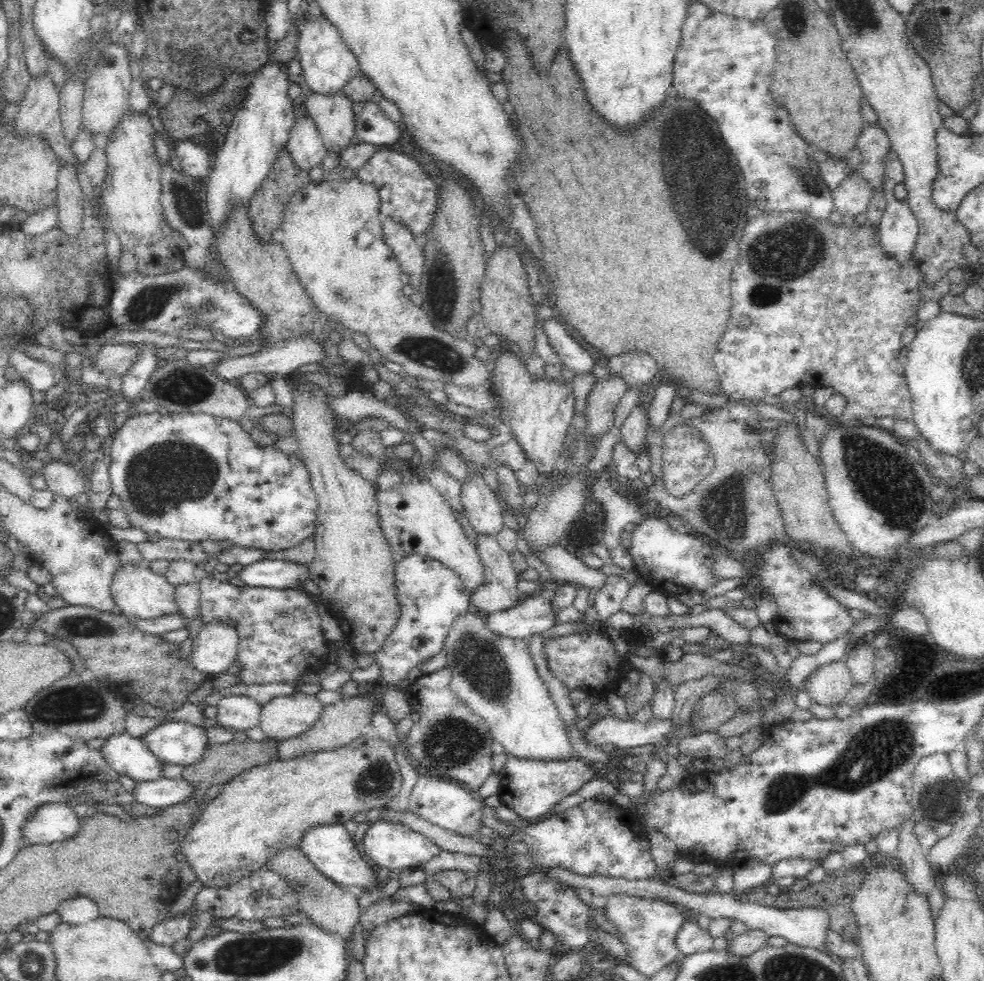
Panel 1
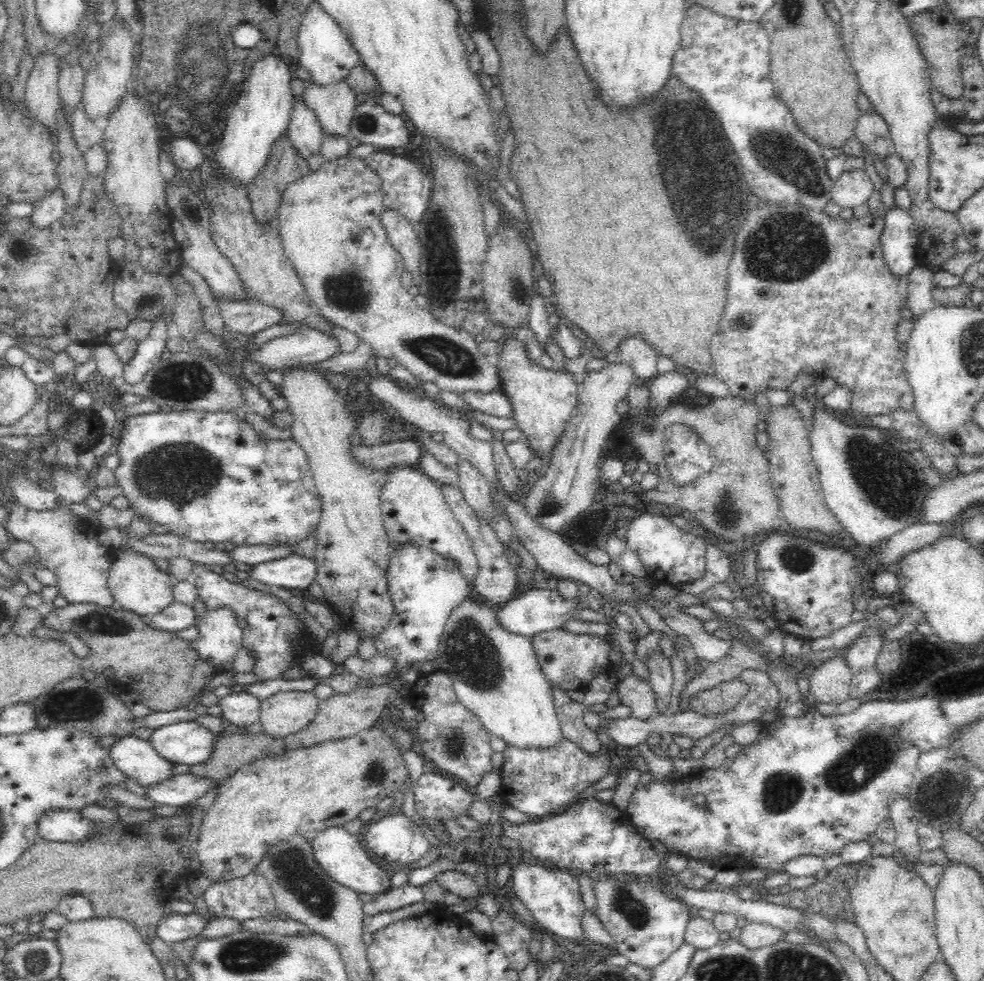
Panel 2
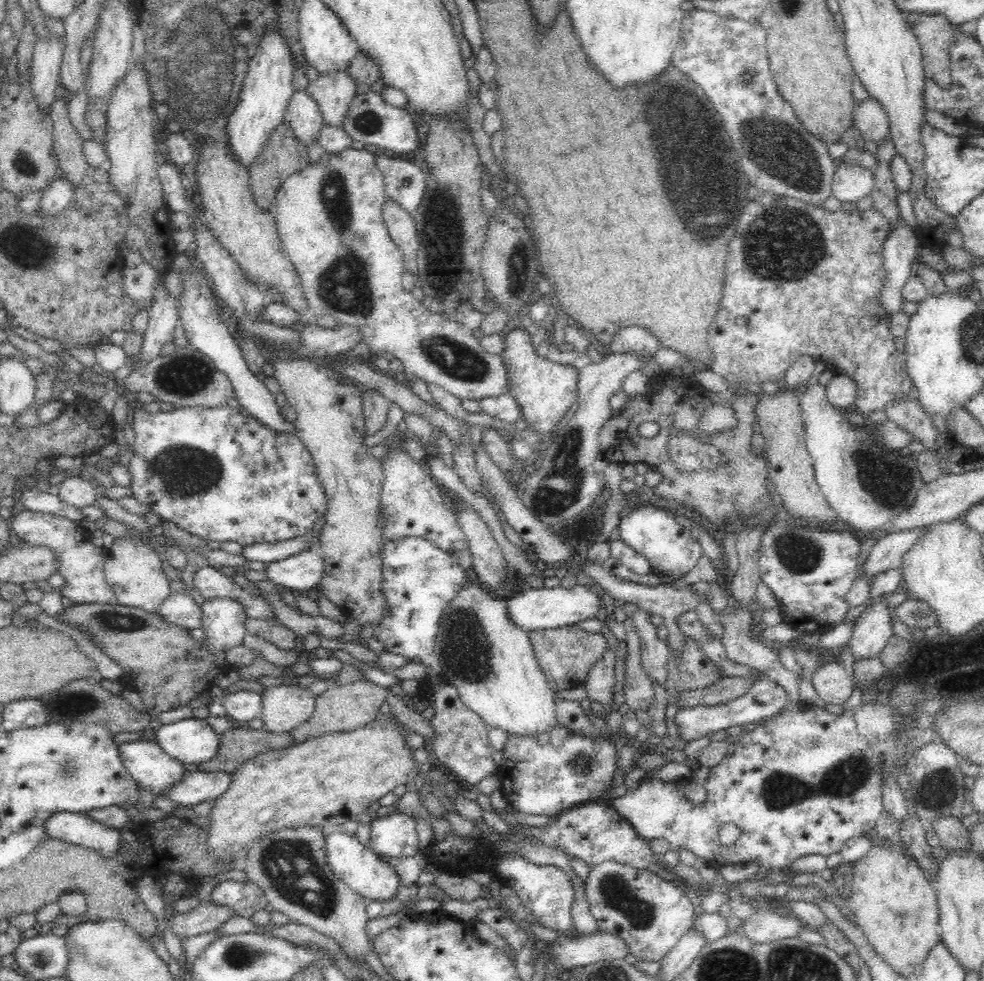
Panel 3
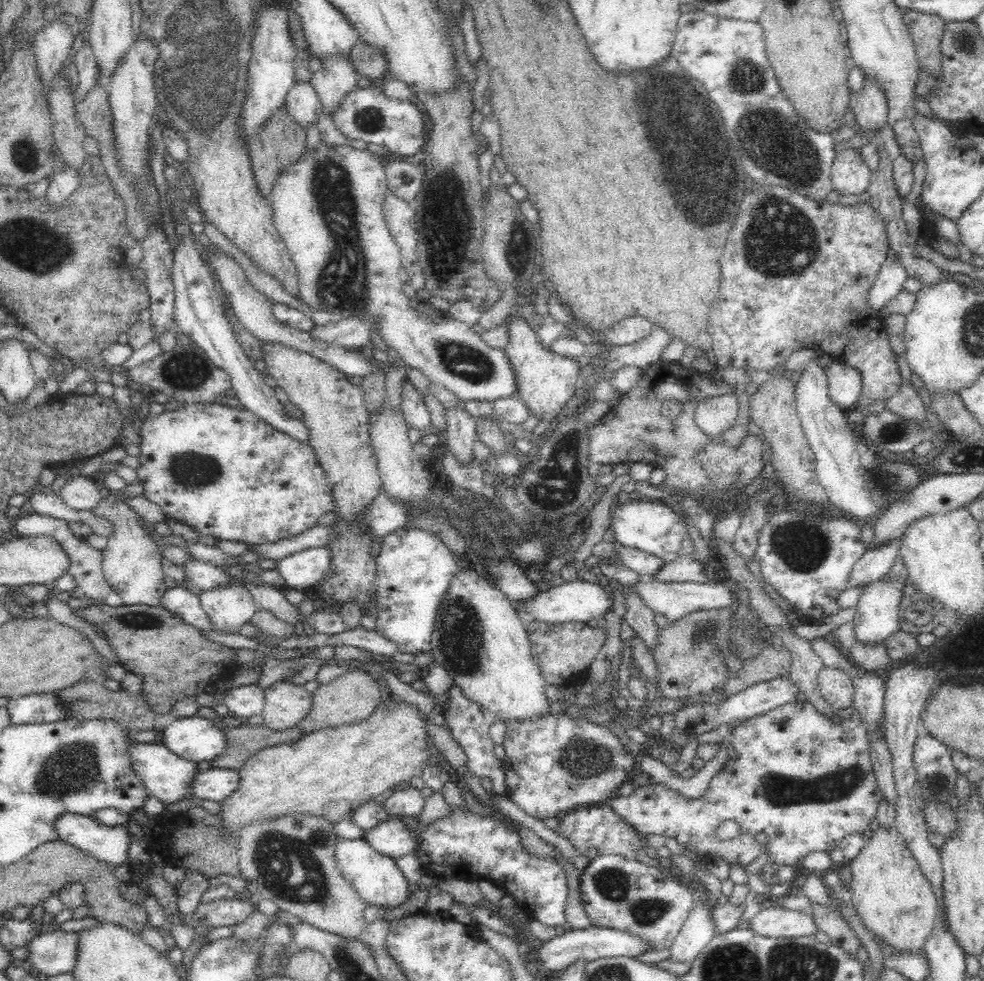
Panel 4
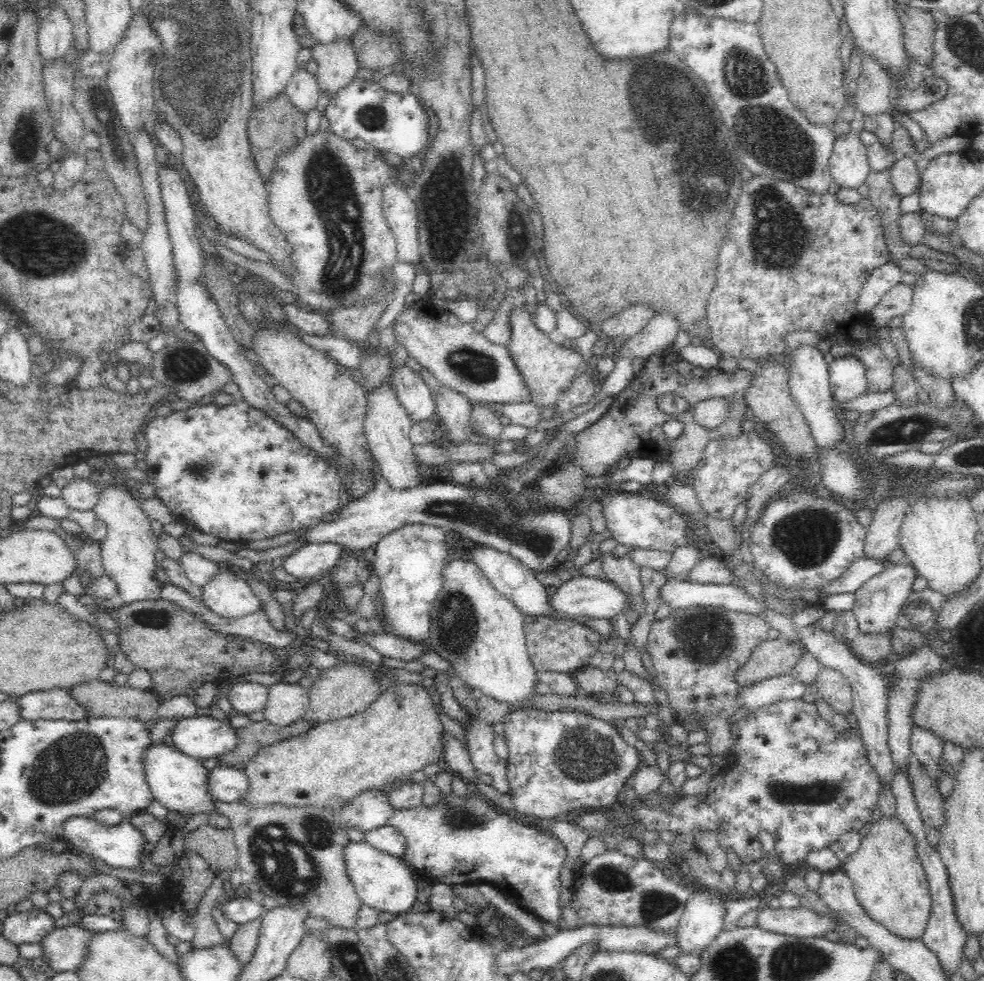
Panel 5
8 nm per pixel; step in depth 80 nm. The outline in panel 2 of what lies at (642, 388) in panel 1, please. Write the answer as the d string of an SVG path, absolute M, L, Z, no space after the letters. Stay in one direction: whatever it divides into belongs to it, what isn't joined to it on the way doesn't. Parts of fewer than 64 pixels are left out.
M626 337L621 345L605 355L605 364L624 363L632 369L634 378L654 378L658 356L652 346L640 337Z

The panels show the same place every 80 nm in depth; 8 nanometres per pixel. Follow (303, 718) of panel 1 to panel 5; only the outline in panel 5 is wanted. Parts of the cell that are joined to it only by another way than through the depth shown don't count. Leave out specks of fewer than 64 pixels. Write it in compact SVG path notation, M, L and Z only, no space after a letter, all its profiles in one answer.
M278 682L268 687L263 717L272 725L285 727L302 719L309 704L309 691L298 682Z

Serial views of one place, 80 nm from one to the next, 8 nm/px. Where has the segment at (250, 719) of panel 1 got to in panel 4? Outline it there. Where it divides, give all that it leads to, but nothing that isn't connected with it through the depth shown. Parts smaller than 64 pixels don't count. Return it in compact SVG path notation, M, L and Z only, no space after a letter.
M255 685L240 686L231 689L222 702L226 704L230 717L245 721L263 711L264 691Z

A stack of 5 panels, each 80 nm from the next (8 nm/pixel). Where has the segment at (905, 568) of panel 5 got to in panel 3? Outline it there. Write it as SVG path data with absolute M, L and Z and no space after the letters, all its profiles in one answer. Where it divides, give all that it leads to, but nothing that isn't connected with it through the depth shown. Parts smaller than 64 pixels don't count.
M874 599L872 604L856 618L849 641L850 653L854 662L858 659L878 657L892 634L890 613L892 609Z

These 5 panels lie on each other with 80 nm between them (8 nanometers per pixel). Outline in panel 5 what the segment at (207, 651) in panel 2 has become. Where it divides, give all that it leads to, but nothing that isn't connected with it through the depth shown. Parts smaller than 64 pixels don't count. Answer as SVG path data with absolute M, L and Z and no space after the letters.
M230 566L221 568L215 578L203 586L200 598L214 614L230 619L252 614L262 604L243 574Z

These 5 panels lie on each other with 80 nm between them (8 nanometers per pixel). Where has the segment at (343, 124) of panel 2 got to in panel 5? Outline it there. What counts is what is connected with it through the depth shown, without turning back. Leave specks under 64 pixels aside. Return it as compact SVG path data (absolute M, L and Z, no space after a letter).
M342 39L328 44L316 43L311 49L312 59L318 64L315 73L318 90L332 98L341 88L357 80L359 63L351 41Z

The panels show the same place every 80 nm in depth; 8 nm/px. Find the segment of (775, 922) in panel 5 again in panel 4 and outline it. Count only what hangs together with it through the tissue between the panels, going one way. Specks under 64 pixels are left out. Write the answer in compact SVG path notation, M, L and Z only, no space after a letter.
M764 901L760 912L749 923L748 930L765 938L810 937L817 932L813 916L784 909L769 901Z

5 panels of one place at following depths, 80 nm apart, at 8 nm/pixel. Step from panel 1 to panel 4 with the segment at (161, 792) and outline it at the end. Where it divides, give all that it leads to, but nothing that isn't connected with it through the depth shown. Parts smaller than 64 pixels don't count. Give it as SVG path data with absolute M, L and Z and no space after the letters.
M212 767L205 772L198 772L192 778L192 786L186 798L212 800L218 803L236 790L238 782L240 782L240 773L237 770Z

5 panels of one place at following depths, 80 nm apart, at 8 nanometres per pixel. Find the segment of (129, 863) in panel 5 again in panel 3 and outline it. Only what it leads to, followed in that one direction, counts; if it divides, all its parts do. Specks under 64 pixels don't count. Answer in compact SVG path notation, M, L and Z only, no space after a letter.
M56 812L44 822L44 833L46 837L64 841L69 845L87 846L99 850L104 856L114 856L120 846L120 830L108 828L100 822L90 818L86 812Z

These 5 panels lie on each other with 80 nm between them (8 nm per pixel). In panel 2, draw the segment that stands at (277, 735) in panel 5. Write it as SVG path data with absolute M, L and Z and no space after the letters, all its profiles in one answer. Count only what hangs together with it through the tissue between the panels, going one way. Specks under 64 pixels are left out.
M233 729L228 735L215 739L212 752L204 762L189 766L189 773L200 778L208 778L221 784L232 776L242 765L266 758L268 755L280 754L284 751L284 737L268 736L266 733L248 734L246 730Z

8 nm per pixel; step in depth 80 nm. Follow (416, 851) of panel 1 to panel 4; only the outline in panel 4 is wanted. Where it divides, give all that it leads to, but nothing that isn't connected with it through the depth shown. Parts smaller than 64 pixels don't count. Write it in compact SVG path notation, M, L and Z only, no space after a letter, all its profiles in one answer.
M389 815L364 833L365 841L378 853L398 858L415 852L417 839L403 817Z

